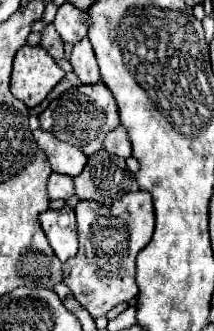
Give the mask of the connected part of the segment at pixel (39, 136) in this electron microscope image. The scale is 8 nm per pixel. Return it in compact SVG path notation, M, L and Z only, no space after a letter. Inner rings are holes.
M42 129L34 131L34 139L46 151L52 171L62 173L62 175L70 175L70 177L76 177L82 173L88 157L80 149L76 149L68 143L56 141L56 137L52 137L52 133L42 131Z

